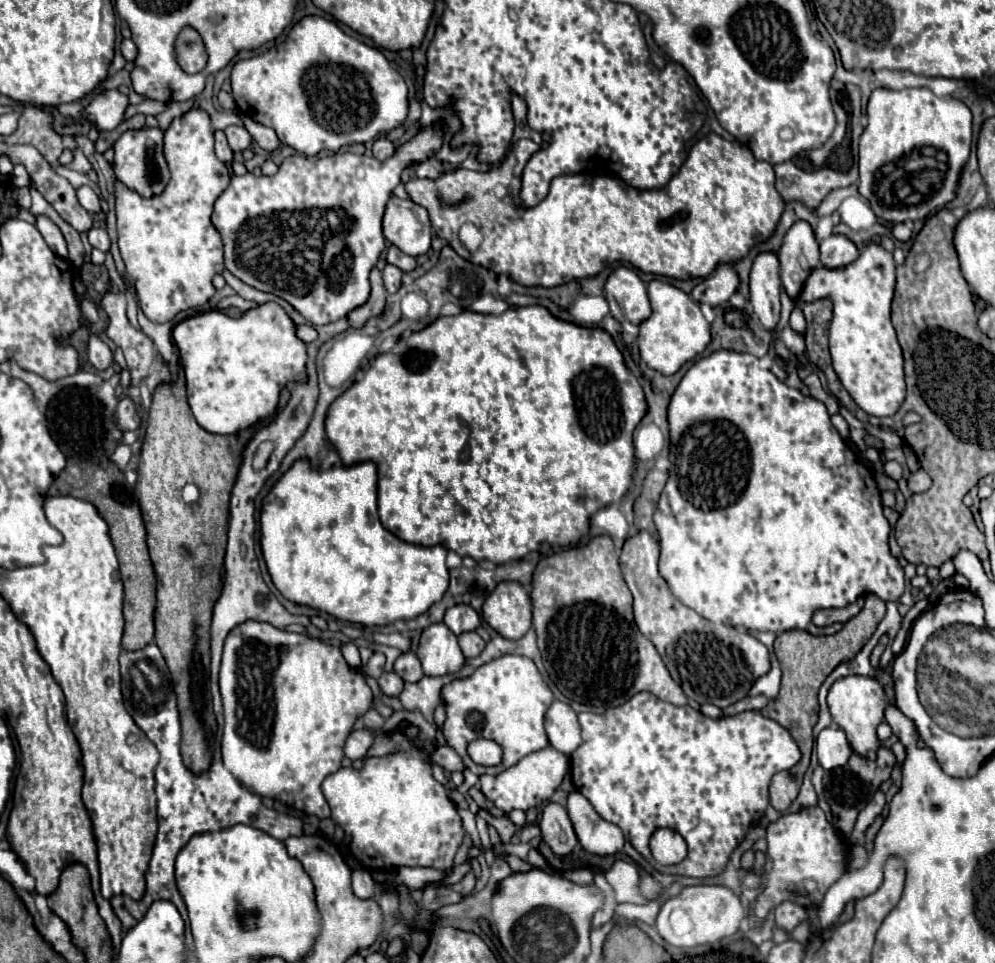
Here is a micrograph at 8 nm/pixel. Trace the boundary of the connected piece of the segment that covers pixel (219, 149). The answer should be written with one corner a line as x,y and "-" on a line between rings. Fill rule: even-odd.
217,130
217,132
215,132
215,154
217,154
217,158
219,158
221,162
225,162
227,166
231,166
231,162
233,162
233,152
231,152
227,140
225,140
223,130

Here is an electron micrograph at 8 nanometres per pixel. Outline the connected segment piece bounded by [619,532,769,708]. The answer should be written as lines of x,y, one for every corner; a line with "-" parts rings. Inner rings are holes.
639,532
625,540
619,564
633,594
637,628
655,644
667,670
679,672
679,682
687,698
693,698
699,704
709,702
719,708
735,704
749,694
759,676
769,672
767,648
751,634
739,632
731,626
713,624
673,598
667,582
657,572
657,562
659,544
647,532

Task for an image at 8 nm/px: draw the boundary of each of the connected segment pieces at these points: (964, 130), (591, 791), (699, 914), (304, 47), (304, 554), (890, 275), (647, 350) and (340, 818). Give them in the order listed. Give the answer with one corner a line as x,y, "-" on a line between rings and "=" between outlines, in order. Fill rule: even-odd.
903,88
873,90
867,104
867,128
859,142
859,192
865,196
873,212
889,222
925,220
935,208
945,206
955,198
955,186
959,180
961,166
967,162
971,152
971,110
955,98
943,100
929,88
=
639,692
637,696
629,698
625,704
617,706
617,708
609,708
609,716
607,714
593,714
593,712
583,712
579,714
579,724
581,724
581,736
583,742
581,746
571,754
571,776
573,776
573,784
575,788
593,804
593,808
599,812
601,818
605,818
607,822
617,824
625,838
635,846
635,850
659,872
663,874
677,874
677,876
695,876
695,878
709,878
709,876
717,876
725,870
731,852
743,842
743,838
749,834
749,830
765,816
765,810
769,806
769,782
771,778
781,772
781,770
789,770
793,768
799,760
801,760
801,752
797,748
797,742
793,740
793,736
789,736
789,730
783,728
781,724
777,724
775,720
763,716
759,710
745,710
741,714
735,716
721,716
721,718
707,718
703,716
699,710
695,708
679,708
673,706
669,702
659,700
657,696
653,696
651,692
-
657,828
671,828
675,832
679,832
689,848
689,854
683,862
673,864
673,866
661,866
655,862
651,850
649,850
649,838
653,834
653,830
=
687,886
679,896
669,898
659,914
655,928
673,946
699,946
721,940
737,932
741,920
747,916
747,910
741,906
741,900
725,886
=
303,16
287,34
287,40
275,46
275,52
257,54
239,60
231,72
233,98
243,114
273,128
279,142
295,148
305,156
315,156
323,148
339,150
353,142
369,142
379,134
401,126
407,118
409,100
407,84
401,74
391,68
379,48
347,36
335,22
321,16
=
297,460
263,498
259,526
261,552
277,590
291,602
307,604
339,620
365,626
411,620
441,600
449,586
445,546
409,544
383,528
377,516
377,466
371,460
327,470
317,470
309,462
=
871,242
861,256
845,268
815,268
797,296
797,304
823,298
833,302
833,320
829,329
833,368
857,406
873,416
893,416
905,400
903,356
889,316
895,288
895,266
893,254
=
651,280
647,284
647,294
651,302
651,316
639,324
639,352
649,368
669,376
675,374
687,360
695,358
707,348
711,340
709,322
699,310
699,304
693,302
689,294
675,288
673,284
=
389,754
383,758
367,758
361,770
339,768
339,772
325,778
323,794
331,806
331,820
345,830
351,854
367,870
395,870
401,866
431,866
437,870
449,870
453,866
453,856
463,838
461,818
447,788
433,778
431,766
421,758

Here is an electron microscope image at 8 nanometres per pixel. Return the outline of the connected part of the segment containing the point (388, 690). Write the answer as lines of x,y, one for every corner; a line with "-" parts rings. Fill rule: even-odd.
383,672
381,676
379,676
379,688
385,692
385,694
389,694
389,696
397,696
401,690
403,690
403,680
401,680
401,676
397,676
395,672

